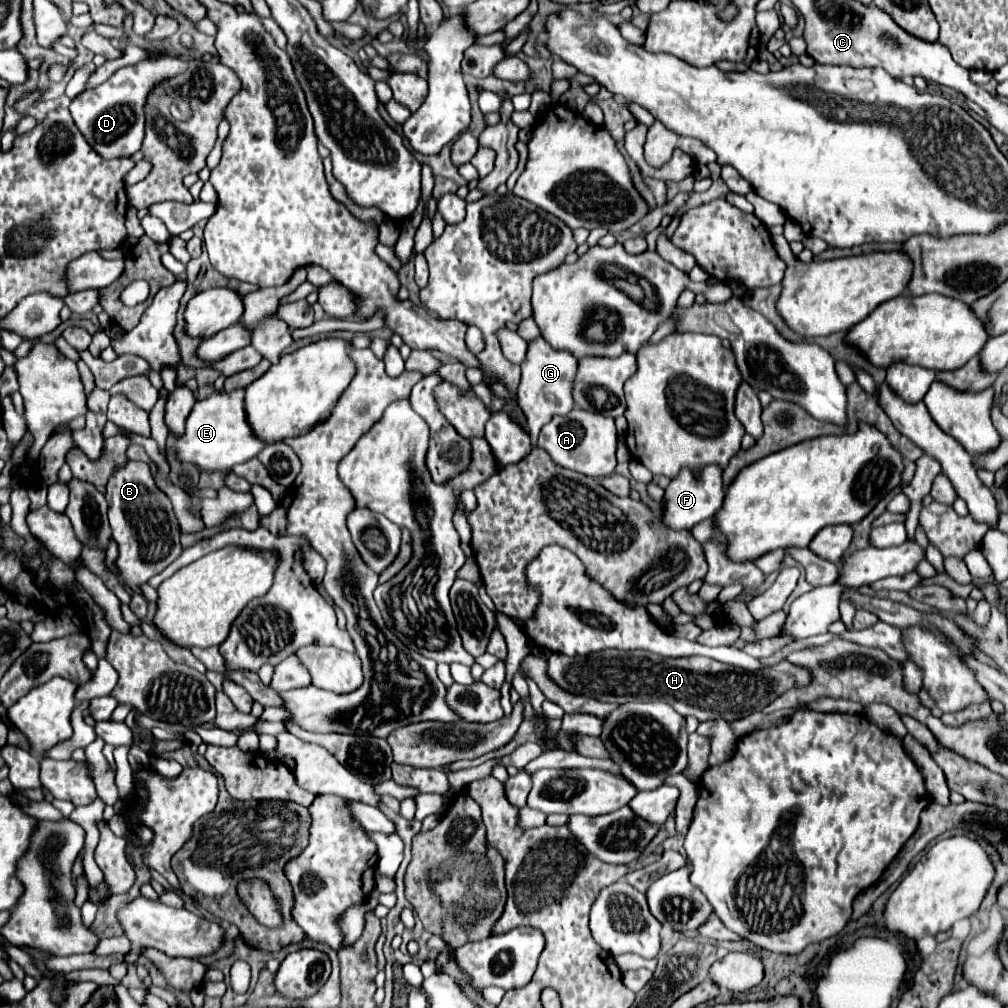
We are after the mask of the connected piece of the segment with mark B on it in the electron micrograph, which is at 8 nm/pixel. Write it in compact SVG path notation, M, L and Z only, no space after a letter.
M128 460L124 466L112 472L106 486L108 500L108 518L112 536L118 542L120 556L116 560L122 580L128 588L140 592L140 584L148 582L148 578L162 572L174 558L180 556L180 528L172 512L172 504L168 496L158 490L154 478L150 474L150 466L146 462Z

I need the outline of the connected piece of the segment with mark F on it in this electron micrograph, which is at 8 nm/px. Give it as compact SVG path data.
M706 466L706 470L702 470L700 480L690 476L690 470L682 470L682 474L678 474L678 478L674 478L664 492L662 524L676 530L676 532L678 530L692 530L698 522L702 522L704 518L712 518L720 510L722 490L724 490L722 470L718 470L718 466Z

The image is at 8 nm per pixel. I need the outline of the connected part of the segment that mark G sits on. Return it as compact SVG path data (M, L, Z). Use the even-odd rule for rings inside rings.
M534 338L528 342L526 358L520 364L522 378L518 386L518 406L528 420L528 430L532 447L537 446L540 428L550 422L554 414L568 414L574 408L572 400L572 380L574 370L578 368L576 358L566 350L554 350L544 338Z

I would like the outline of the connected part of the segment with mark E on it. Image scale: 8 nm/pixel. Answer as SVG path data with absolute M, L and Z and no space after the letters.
M234 390L230 394L226 392L214 392L204 400L198 400L186 420L186 430L182 436L176 438L174 444L174 456L176 460L180 460L182 464L192 464L196 468L200 468L202 472L228 472L232 470L232 466L246 462L250 458L254 458L258 454L258 450L262 450L264 444L258 442L258 438L254 438L248 422L246 422L246 410L244 410L244 402L242 402L242 390Z

